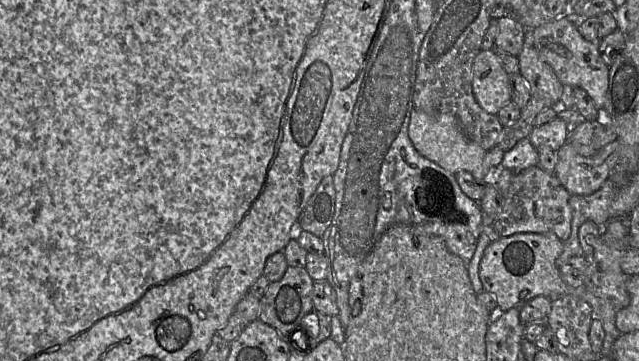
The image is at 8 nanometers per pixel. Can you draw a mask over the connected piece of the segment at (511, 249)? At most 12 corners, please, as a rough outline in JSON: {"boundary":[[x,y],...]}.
{"boundary":[[553,232],[492,241],[479,270],[503,311],[539,295],[578,295],[606,334],[618,309],[562,279],[564,242]]}

